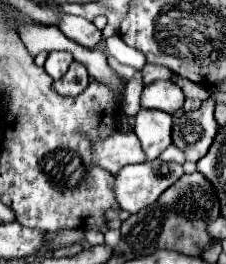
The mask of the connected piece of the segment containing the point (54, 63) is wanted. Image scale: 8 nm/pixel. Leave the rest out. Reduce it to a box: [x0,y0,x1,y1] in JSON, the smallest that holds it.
[44,51,74,79]

